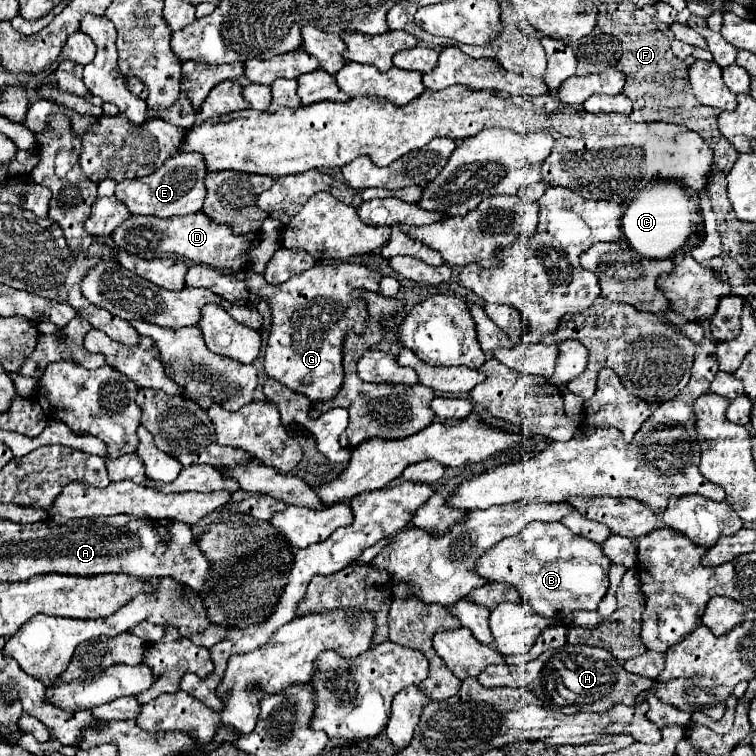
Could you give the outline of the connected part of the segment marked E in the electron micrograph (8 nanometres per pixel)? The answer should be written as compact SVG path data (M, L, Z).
M177 153L175 157L169 157L155 173L117 183L115 195L129 207L133 215L155 215L159 219L169 219L175 215L199 213L205 201L205 175L205 163L197 153Z

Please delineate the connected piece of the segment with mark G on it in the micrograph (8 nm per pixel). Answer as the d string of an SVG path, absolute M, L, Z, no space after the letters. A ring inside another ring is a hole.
M315 265L313 269L293 275L281 285L269 285L259 273L247 271L245 285L251 293L261 295L273 315L271 335L265 351L265 371L269 377L281 381L285 387L309 397L311 401L333 399L343 381L341 345L345 333L365 333L367 307L363 299L355 299L353 289L377 291L381 273L365 265Z

